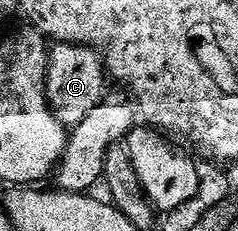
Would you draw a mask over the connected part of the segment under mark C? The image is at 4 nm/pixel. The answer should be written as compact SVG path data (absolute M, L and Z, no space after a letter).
M57 42L51 47L48 60L48 105L52 113L65 126L73 128L82 124L86 116L106 101L109 75L104 59L89 46L76 46L73 42Z

